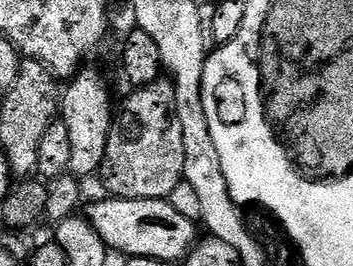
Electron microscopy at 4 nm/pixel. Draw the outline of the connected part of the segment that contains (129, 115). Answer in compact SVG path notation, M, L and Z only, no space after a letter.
M159 79L142 89L134 89L131 97L114 115L108 135L108 151L104 151L104 163L100 178L106 184L107 194L120 199L169 199L172 191L184 180L184 131L180 128L180 115L176 115L176 91L174 82Z

